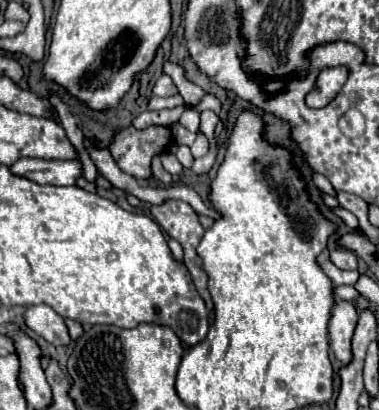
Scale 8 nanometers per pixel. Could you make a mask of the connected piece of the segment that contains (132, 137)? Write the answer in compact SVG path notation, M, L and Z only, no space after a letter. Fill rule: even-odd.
M128 127L116 135L114 143L110 145L110 153L124 173L136 179L148 179L152 177L152 157L162 153L170 141L172 135L168 127L148 127L144 131Z

